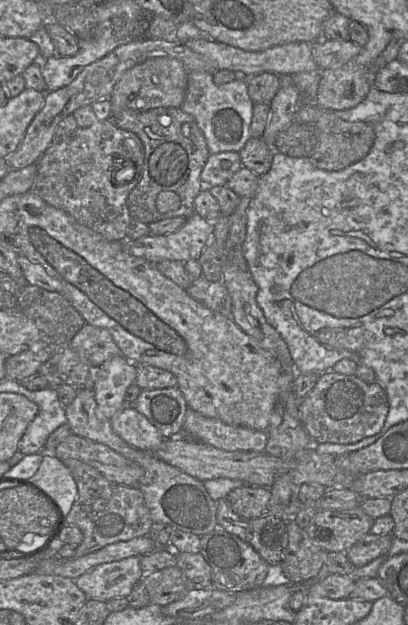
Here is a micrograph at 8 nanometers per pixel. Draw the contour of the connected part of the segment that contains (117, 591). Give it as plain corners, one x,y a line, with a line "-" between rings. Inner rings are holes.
133,556
97,565
74,581
88,599
108,602
114,598
127,598
144,575
140,558

